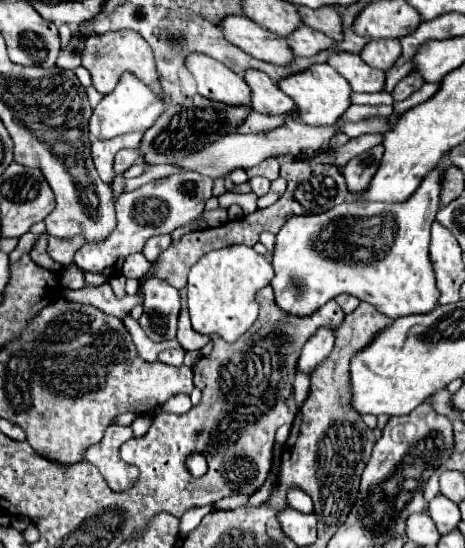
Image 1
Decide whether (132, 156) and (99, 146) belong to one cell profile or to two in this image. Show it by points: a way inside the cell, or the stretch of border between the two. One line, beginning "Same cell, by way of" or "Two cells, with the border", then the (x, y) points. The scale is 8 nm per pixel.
Two cells, with the border (115, 174), (115, 171), (113, 170), (113, 162), (114, 157), (118, 154), (118, 151), (121, 151), (125, 148), (134, 148), (135, 150), (137, 150)

